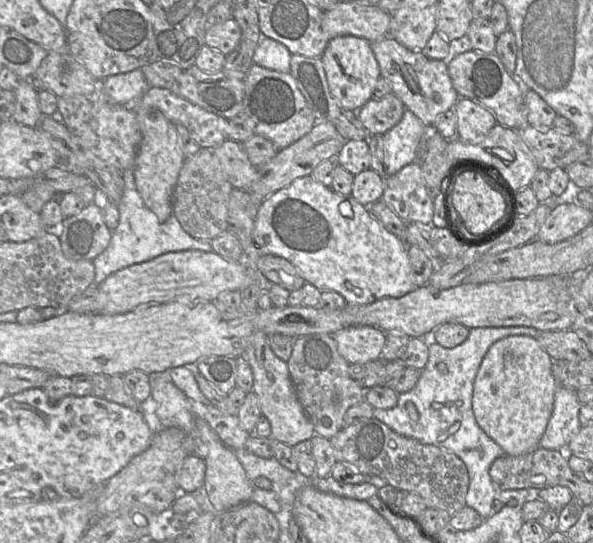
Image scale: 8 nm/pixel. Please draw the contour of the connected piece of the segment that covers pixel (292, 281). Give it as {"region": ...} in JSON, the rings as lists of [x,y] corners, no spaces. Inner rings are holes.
{"region":[[[271,254],[261,256],[257,267],[268,282],[276,283],[288,291],[300,290],[306,283],[297,268],[283,257]]]}

